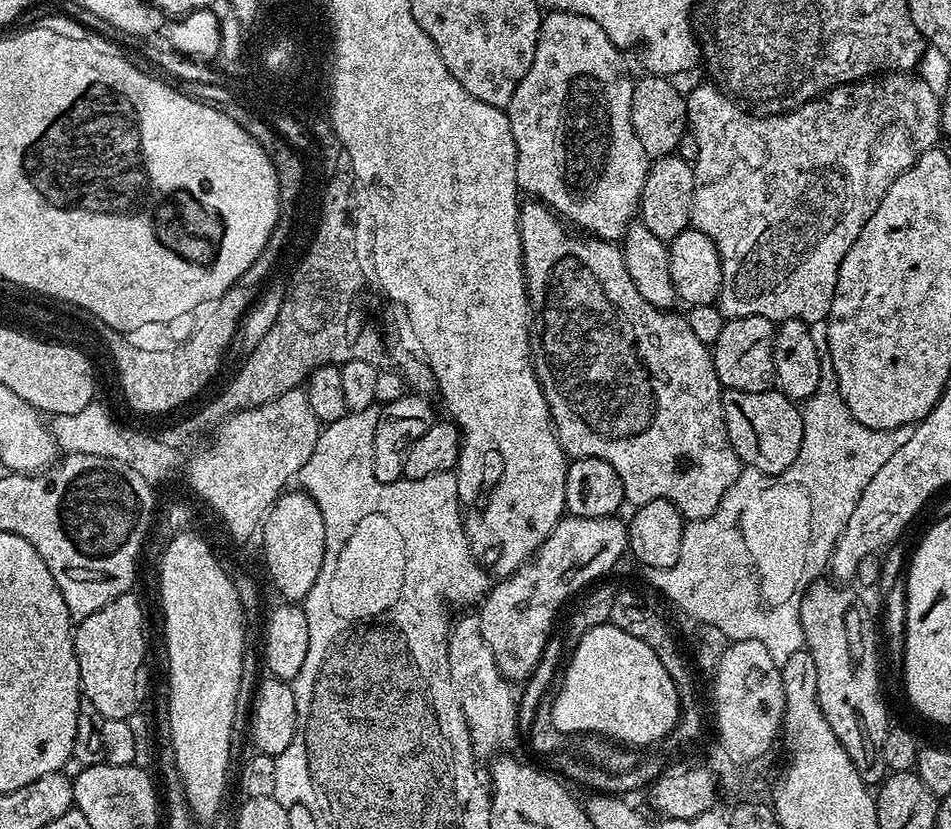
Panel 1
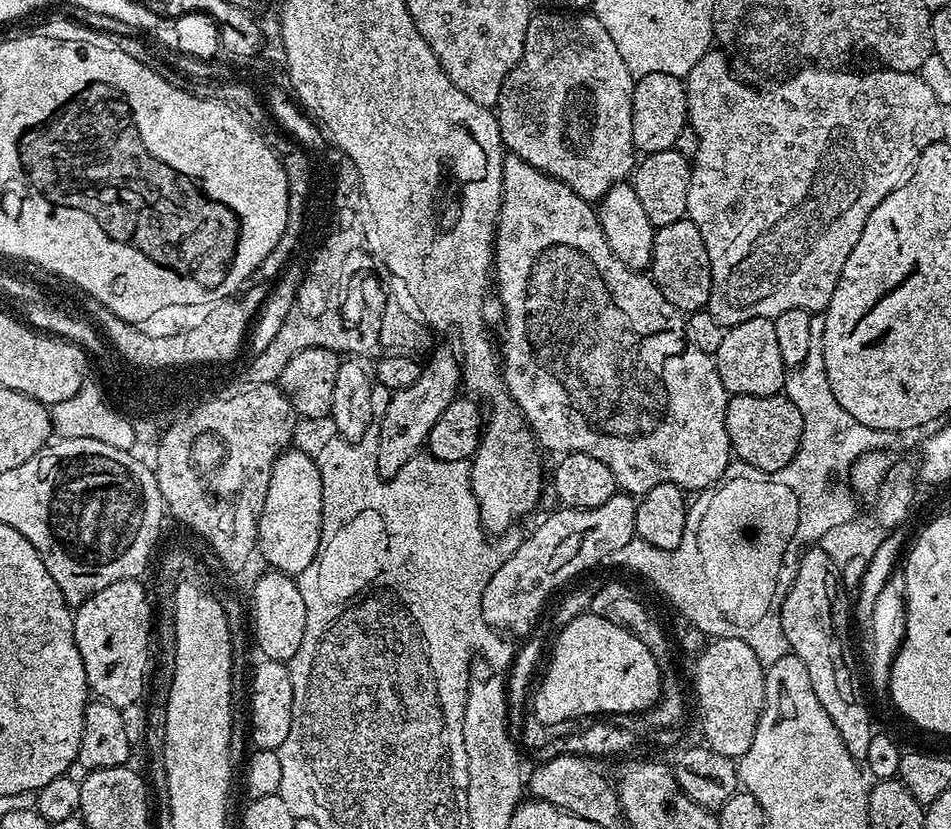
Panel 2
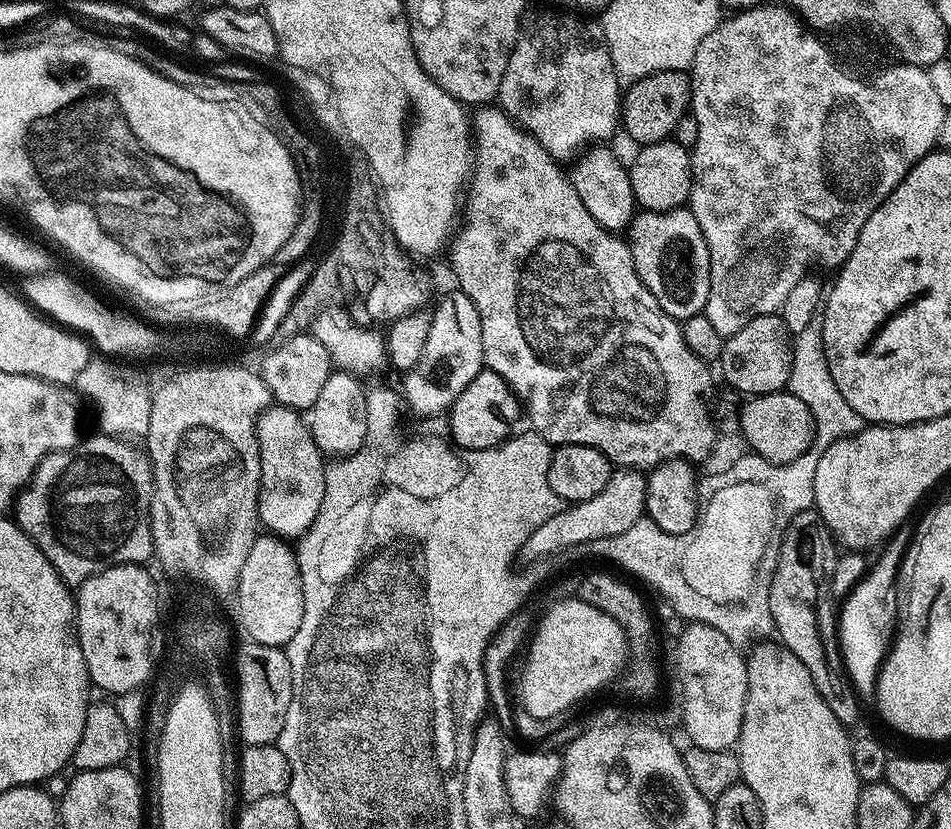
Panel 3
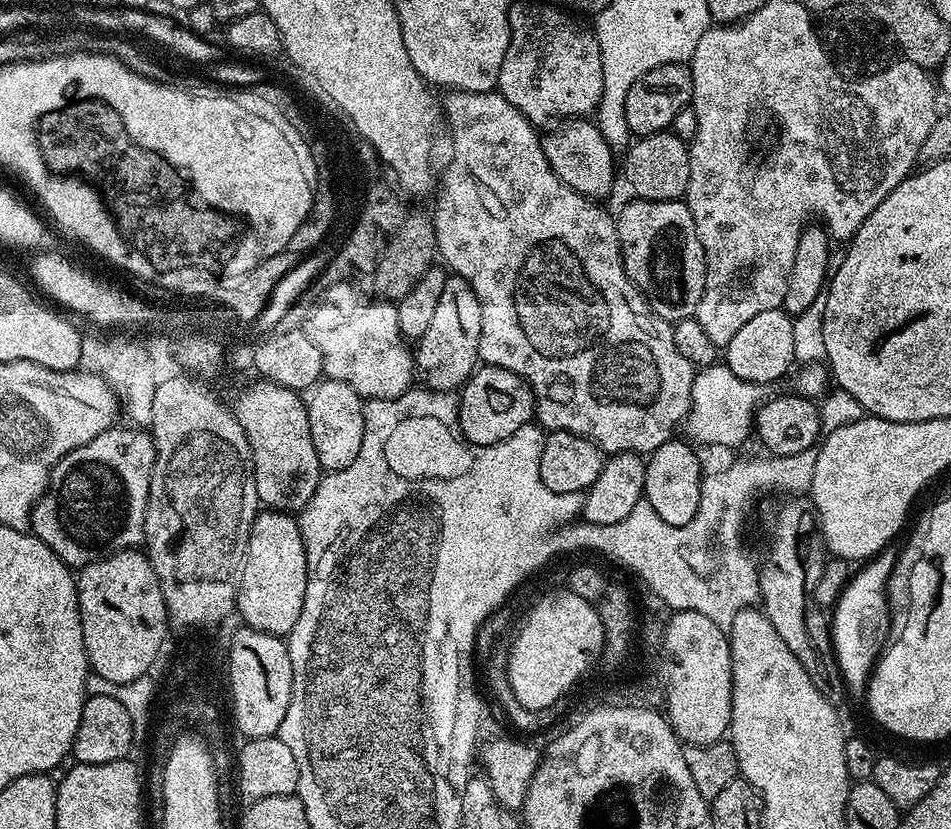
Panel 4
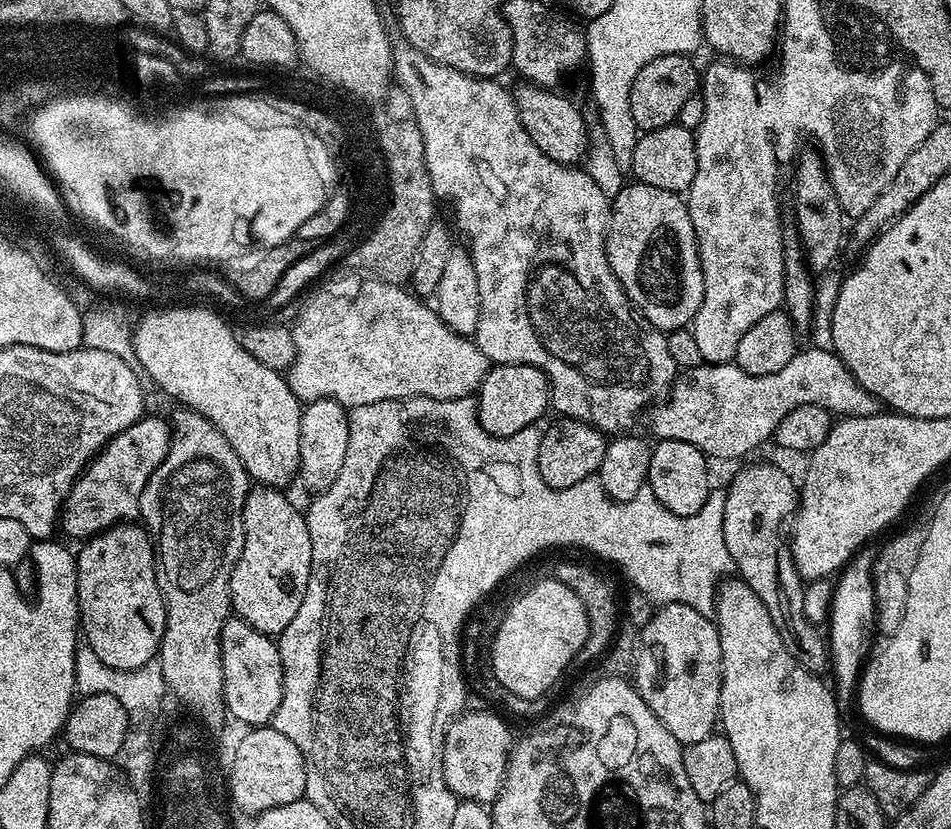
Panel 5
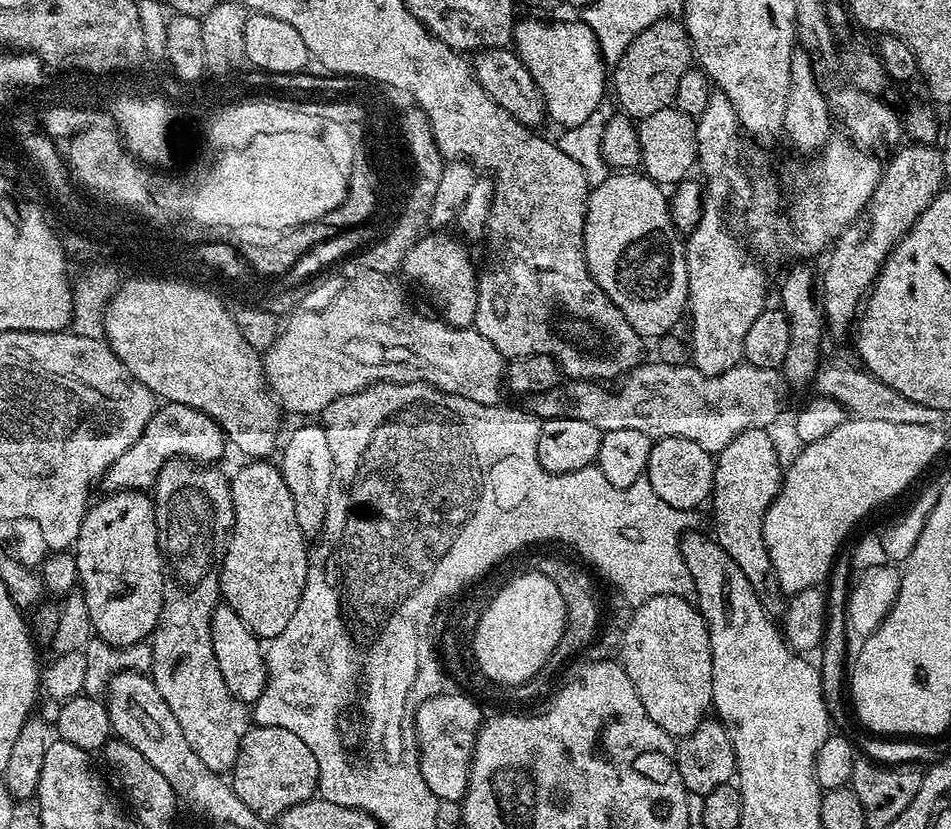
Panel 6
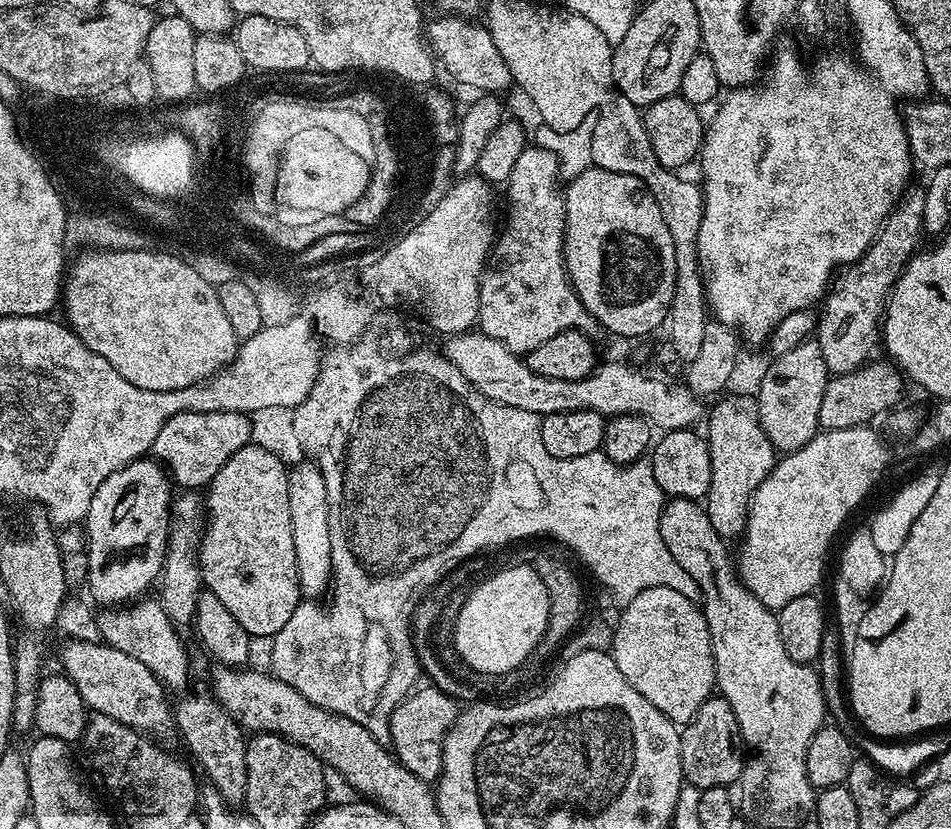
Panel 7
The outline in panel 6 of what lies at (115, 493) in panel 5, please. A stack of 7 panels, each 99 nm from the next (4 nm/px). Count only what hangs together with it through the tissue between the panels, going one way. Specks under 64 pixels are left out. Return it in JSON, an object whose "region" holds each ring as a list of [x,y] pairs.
{"region":[[[161,403],[152,413],[150,422],[146,422],[146,430],[142,430],[142,438],[126,450],[126,454],[114,458],[114,462],[106,470],[102,481],[105,493],[126,492],[129,490],[148,490],[153,487],[168,460],[183,458],[205,466],[217,463],[216,459],[226,449],[224,431],[204,412],[194,410],[185,404]]]}

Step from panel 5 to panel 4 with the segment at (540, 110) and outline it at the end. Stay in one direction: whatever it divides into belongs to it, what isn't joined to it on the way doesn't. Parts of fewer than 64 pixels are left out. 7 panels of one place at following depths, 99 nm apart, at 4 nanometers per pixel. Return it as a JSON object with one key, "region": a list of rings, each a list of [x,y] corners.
{"region":[[[568,118],[560,124],[547,137],[543,137],[542,143],[544,146],[544,153],[550,162],[550,166],[554,170],[554,174],[566,186],[570,186],[578,194],[588,197],[589,200],[597,202],[603,201],[603,196],[608,196],[612,192],[612,187],[615,186],[616,180],[618,184],[618,168],[612,162],[612,155],[614,155],[611,145],[608,145],[606,138],[602,138],[599,128],[595,123],[588,118]]]}

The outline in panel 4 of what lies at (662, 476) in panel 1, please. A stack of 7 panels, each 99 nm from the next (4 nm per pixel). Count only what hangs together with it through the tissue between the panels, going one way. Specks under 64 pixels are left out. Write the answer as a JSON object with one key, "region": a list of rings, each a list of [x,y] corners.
{"region":[[[455,90],[449,91],[448,96],[442,102],[442,116],[448,119],[448,132],[452,135],[452,157],[448,160],[448,165],[444,168],[444,173],[439,173],[438,187],[436,192],[436,209],[432,212],[432,220],[430,216],[430,228],[436,231],[436,248],[440,251],[440,256],[446,263],[452,267],[451,271],[455,275],[460,276],[471,286],[474,294],[478,298],[478,302],[482,306],[482,334],[478,342],[478,356],[484,364],[493,364],[502,370],[510,370],[514,374],[522,376],[527,384],[532,387],[532,393],[536,395],[536,416],[538,417],[539,427],[553,432],[573,432],[579,436],[585,436],[587,440],[592,440],[600,447],[600,451],[605,454],[615,454],[618,452],[639,452],[641,454],[650,454],[654,450],[658,450],[658,446],[662,446],[667,440],[673,439],[676,428],[676,423],[683,421],[688,414],[688,407],[692,401],[692,378],[694,375],[694,366],[690,362],[686,362],[686,358],[682,358],[682,354],[678,354],[678,350],[674,346],[674,334],[672,333],[672,324],[669,321],[662,319],[658,314],[652,312],[652,308],[644,301],[644,295],[630,282],[630,278],[624,273],[624,259],[620,256],[620,243],[616,237],[616,221],[610,215],[600,209],[601,205],[597,201],[589,200],[588,197],[575,192],[570,186],[566,186],[556,177],[554,170],[550,166],[550,162],[544,153],[544,146],[541,137],[536,137],[533,121],[527,120],[524,115],[514,106],[510,106],[510,102],[506,102],[504,95],[498,90],[491,92],[458,92]]]}

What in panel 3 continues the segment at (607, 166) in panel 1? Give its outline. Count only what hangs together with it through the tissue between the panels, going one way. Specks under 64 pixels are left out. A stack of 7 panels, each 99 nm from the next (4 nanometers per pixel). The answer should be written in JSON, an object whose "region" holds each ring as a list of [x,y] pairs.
{"region":[[[568,10],[553,11],[529,11],[521,20],[506,74],[502,74],[498,104],[556,161],[565,162],[575,152],[580,154],[589,146],[608,142],[618,132],[622,124],[622,81],[610,58],[603,27]]]}

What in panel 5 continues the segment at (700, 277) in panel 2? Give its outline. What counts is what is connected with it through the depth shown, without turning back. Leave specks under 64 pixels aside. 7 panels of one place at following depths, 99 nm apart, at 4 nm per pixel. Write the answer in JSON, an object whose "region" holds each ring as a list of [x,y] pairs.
{"region":[[[632,182],[625,186],[611,201],[610,231],[608,235],[604,237],[604,249],[610,262],[610,270],[620,280],[625,294],[627,294],[628,299],[632,301],[632,307],[637,309],[645,320],[649,320],[659,332],[665,334],[673,332],[675,328],[687,328],[691,325],[692,319],[698,314],[698,306],[702,306],[704,283],[702,282],[702,266],[700,265],[700,255],[698,254],[698,246],[696,245],[694,226],[690,222],[687,203],[685,203],[677,193],[671,192],[670,190],[658,190],[654,186],[646,186],[639,182]]]}

